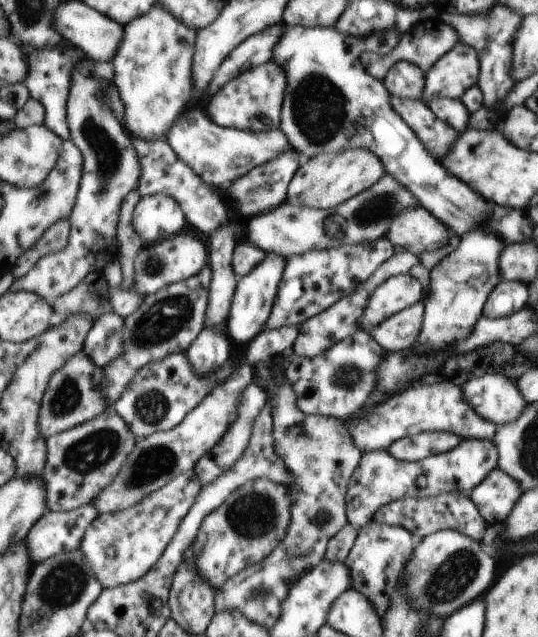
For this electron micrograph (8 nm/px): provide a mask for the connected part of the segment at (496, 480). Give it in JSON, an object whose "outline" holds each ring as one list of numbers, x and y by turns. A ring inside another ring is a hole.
{"outline":[[500,468,490,474,468,493,486,525,500,524,522,493,520,485]]}

